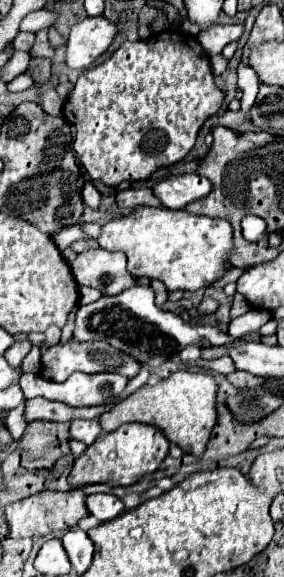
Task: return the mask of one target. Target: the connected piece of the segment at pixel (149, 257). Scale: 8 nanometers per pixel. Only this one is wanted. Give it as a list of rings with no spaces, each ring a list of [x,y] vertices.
[[[137,207],[131,215],[105,223],[97,241],[105,251],[123,251],[127,255],[127,271],[133,277],[159,279],[167,291],[197,291],[209,287],[227,271],[233,231],[225,219],[201,217],[183,209]]]

